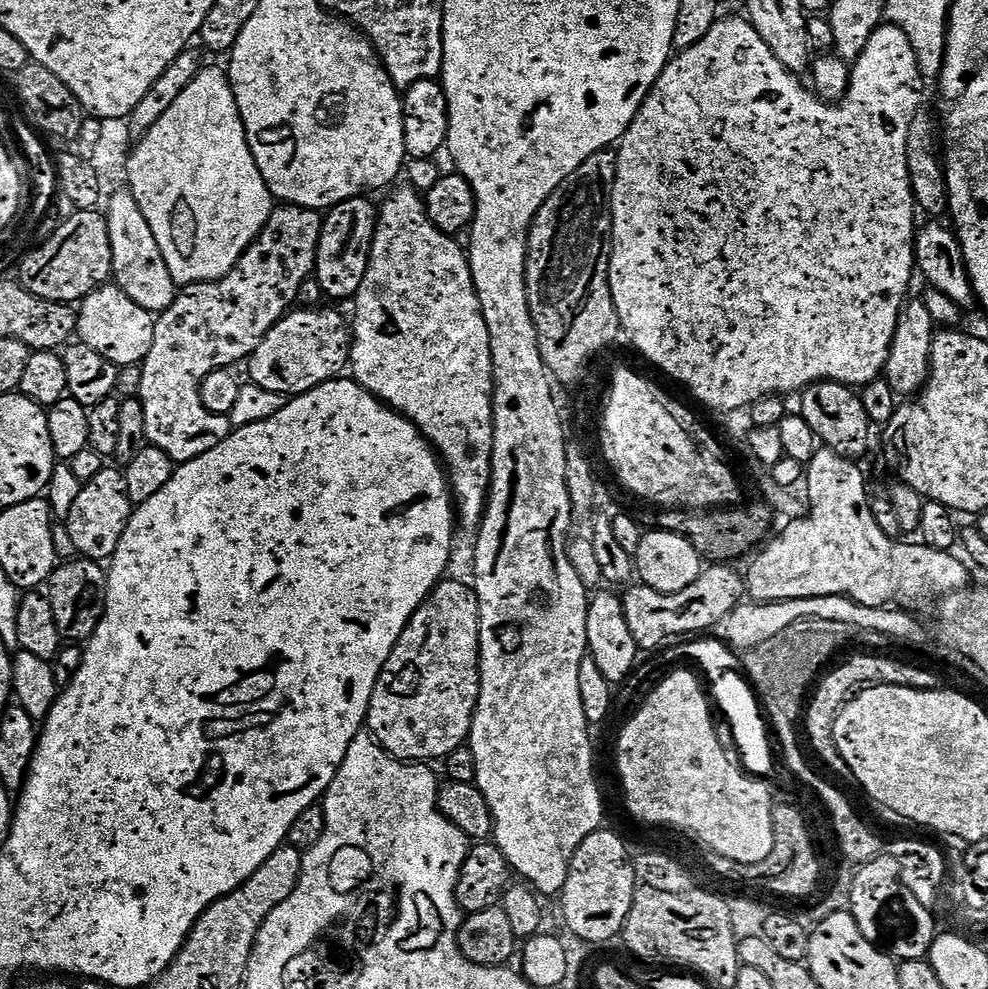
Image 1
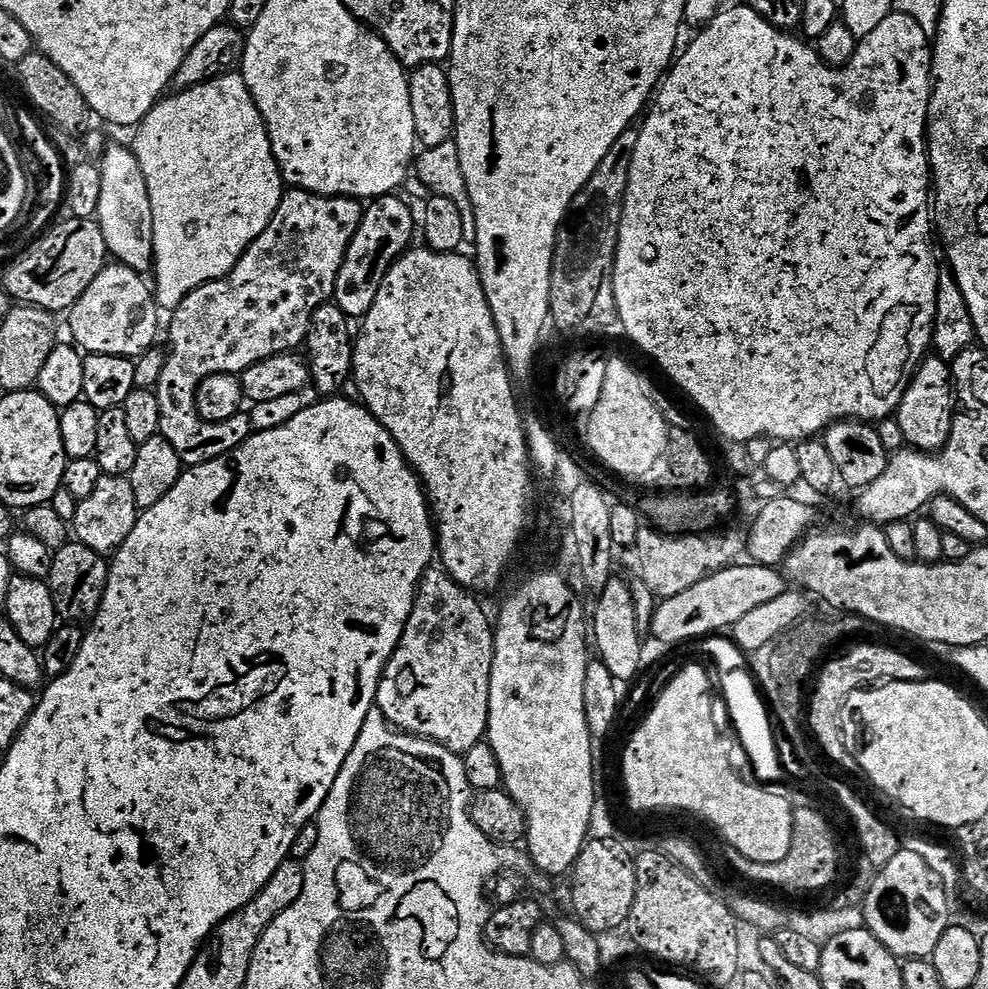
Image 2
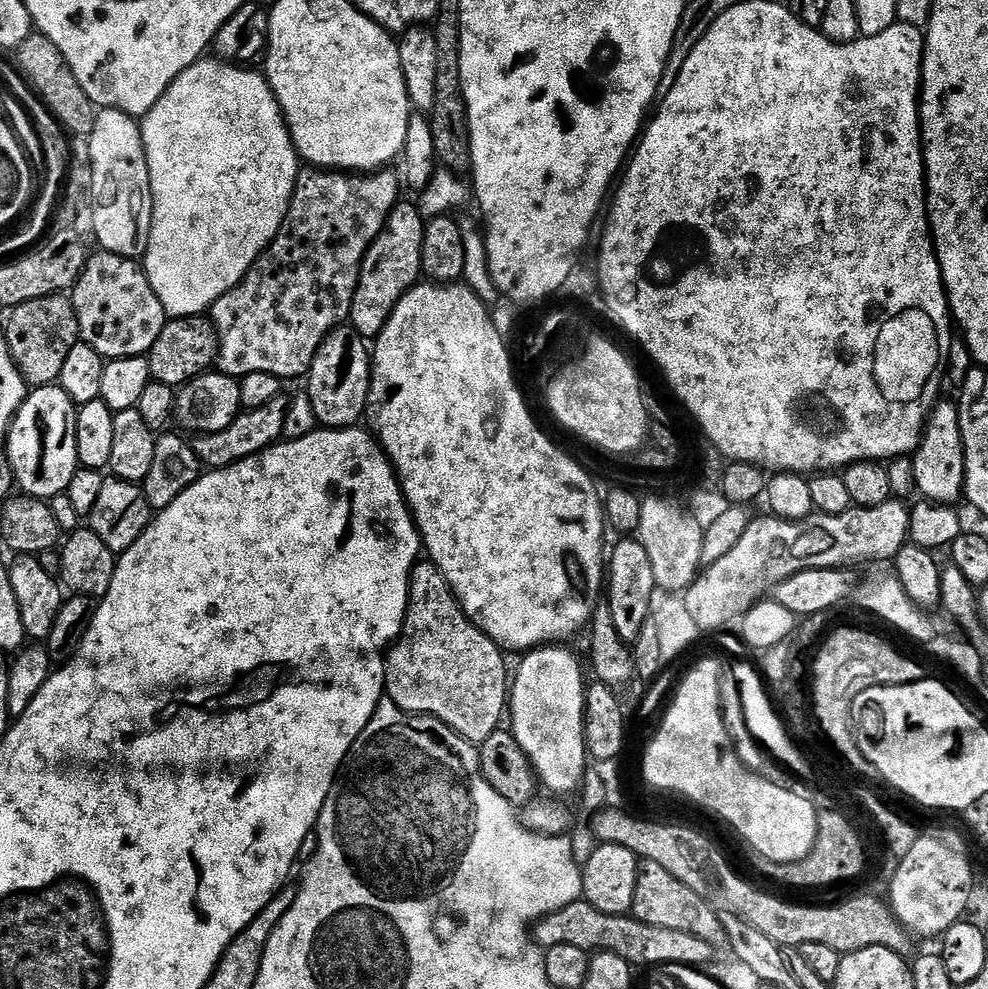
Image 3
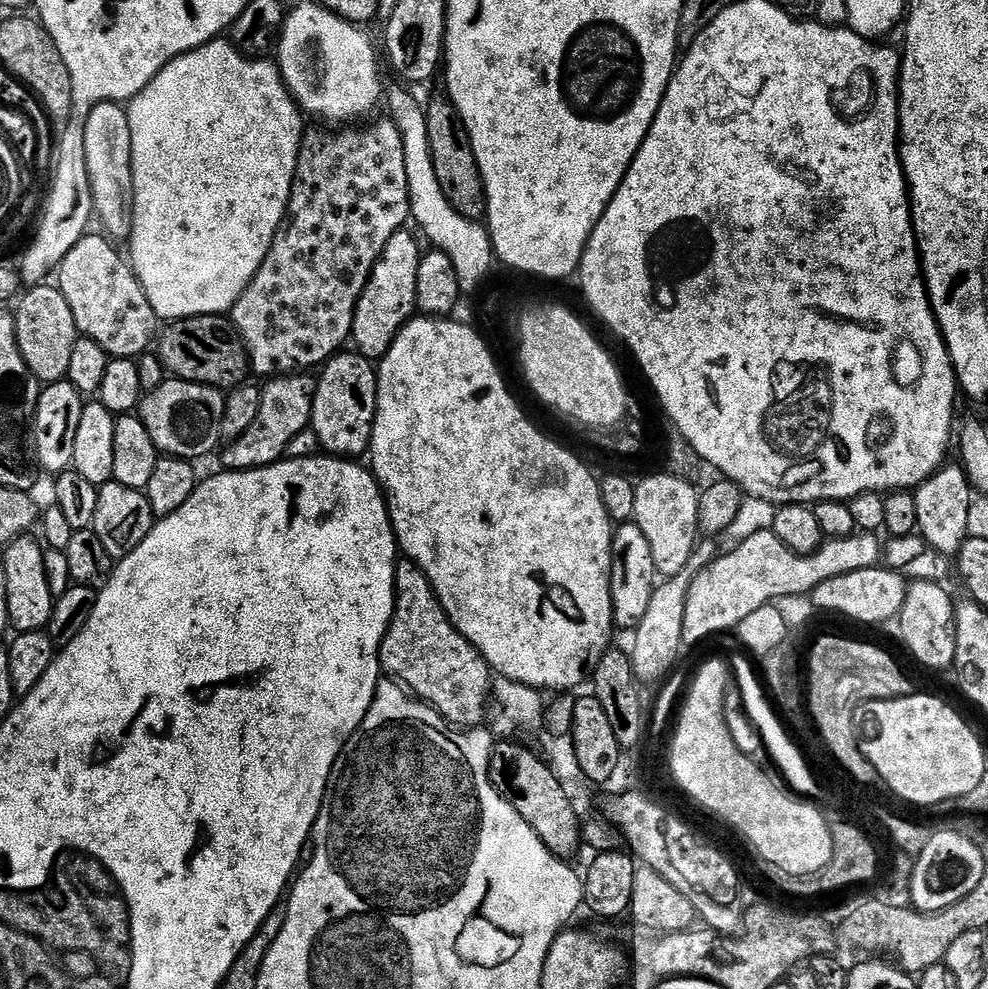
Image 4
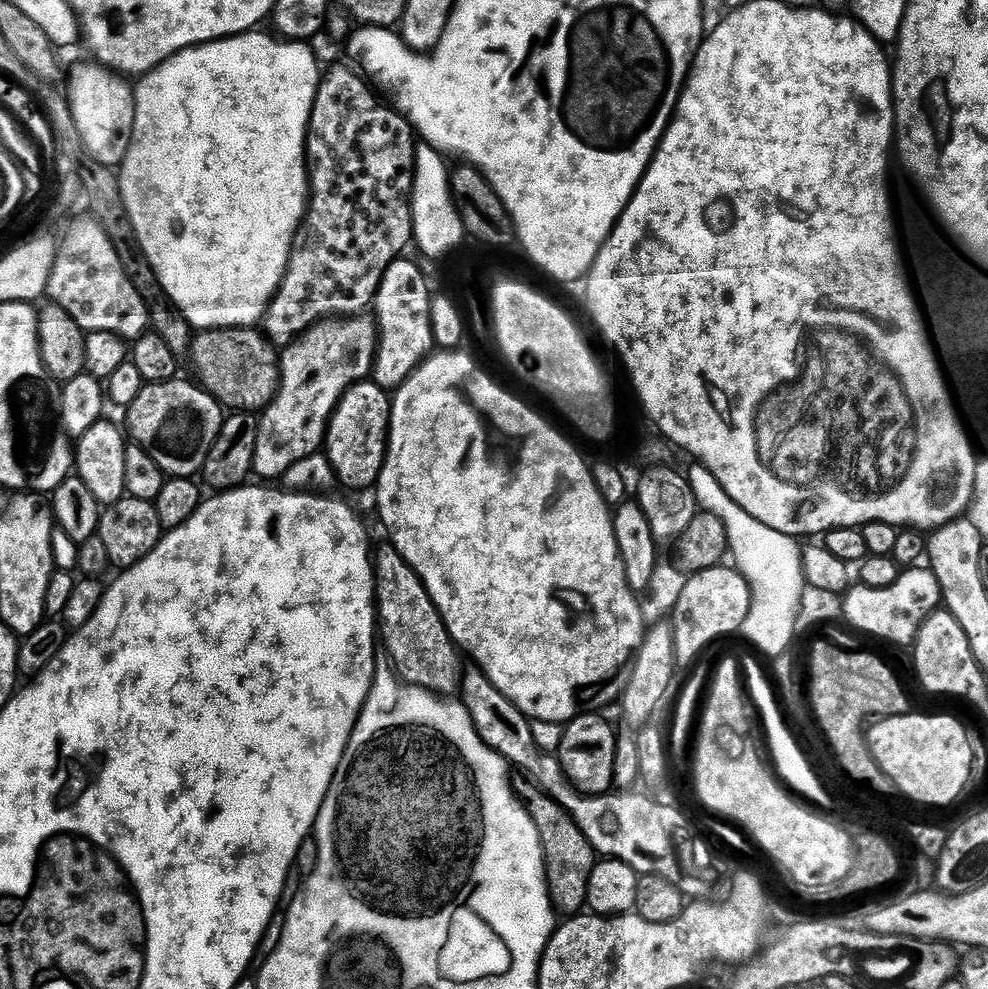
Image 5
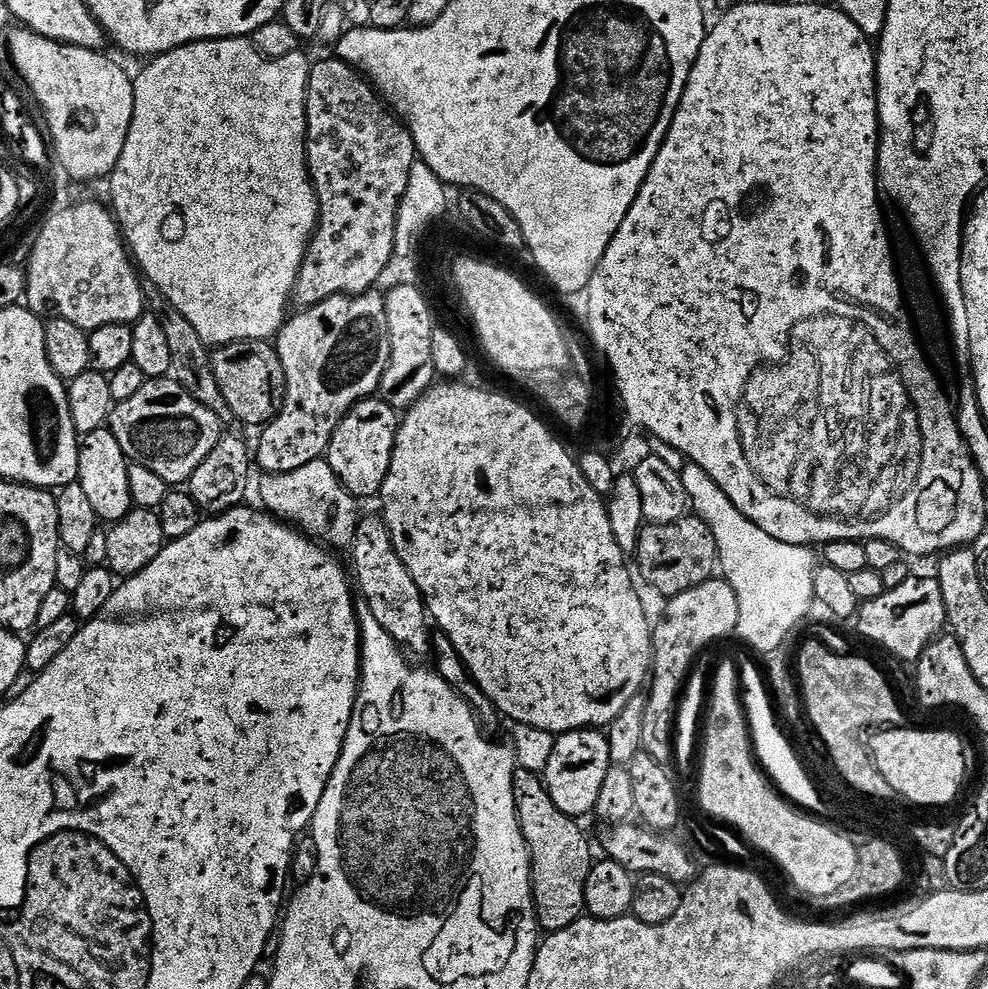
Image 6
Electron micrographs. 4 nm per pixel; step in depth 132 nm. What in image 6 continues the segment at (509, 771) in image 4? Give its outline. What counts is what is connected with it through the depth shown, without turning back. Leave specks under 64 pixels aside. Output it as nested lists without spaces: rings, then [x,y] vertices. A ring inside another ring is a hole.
[[[540,778],[521,779],[516,786],[516,811],[520,814],[521,825],[528,837],[532,853],[532,894],[536,897],[536,914],[540,927],[545,933],[561,932],[575,920],[585,915],[584,899],[586,898],[586,884],[590,878],[590,870],[594,863],[592,848],[579,828],[577,821],[555,805],[545,781]]]

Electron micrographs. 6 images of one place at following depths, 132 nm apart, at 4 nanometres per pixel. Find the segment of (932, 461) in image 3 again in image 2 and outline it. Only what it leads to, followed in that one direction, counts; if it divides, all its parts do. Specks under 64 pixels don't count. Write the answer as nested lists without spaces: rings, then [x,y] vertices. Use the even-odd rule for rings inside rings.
[[[928,356],[921,361],[904,390],[903,400],[896,411],[902,432],[909,447],[934,454],[944,448],[955,416],[955,391],[951,365],[939,356]]]

